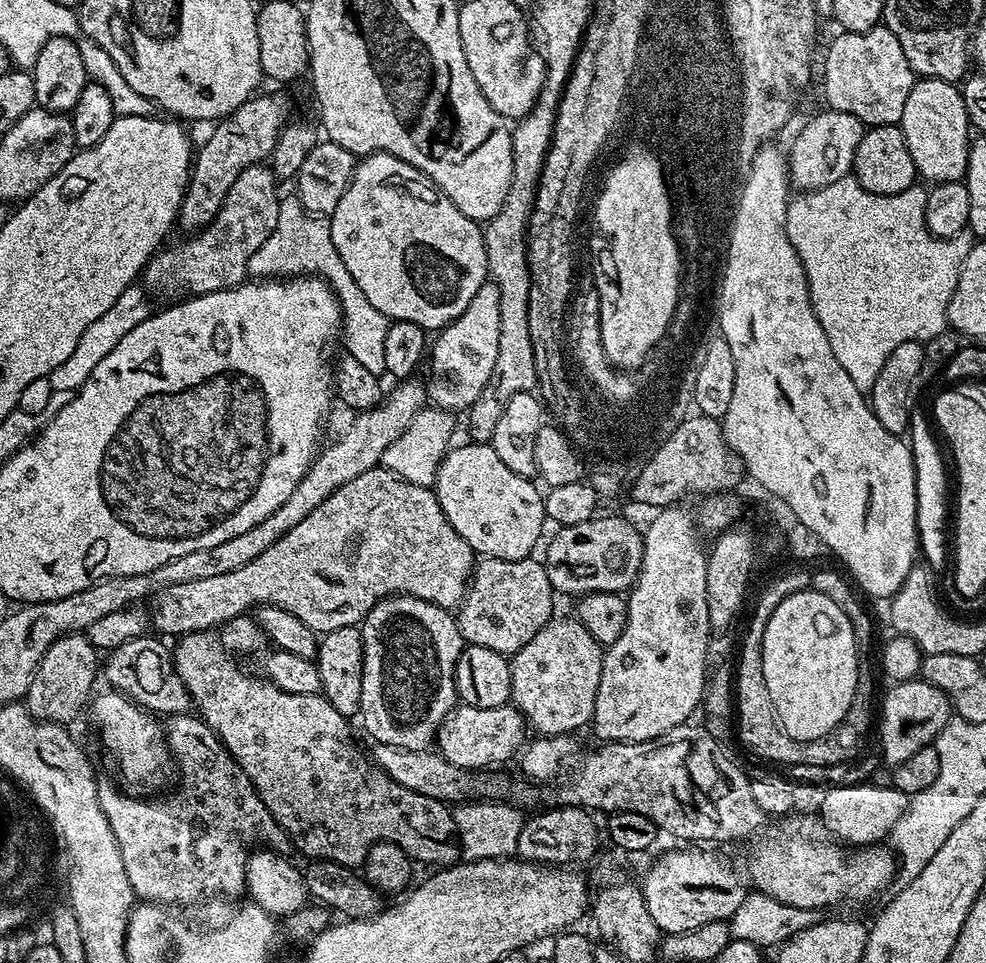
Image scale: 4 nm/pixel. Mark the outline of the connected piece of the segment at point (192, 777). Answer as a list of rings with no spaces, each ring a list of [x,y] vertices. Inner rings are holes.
[[[199,715],[171,717],[166,724],[166,739],[175,771],[180,771],[180,785],[169,796],[141,798],[121,790],[115,783],[101,783],[97,787],[102,814],[106,814],[110,830],[114,830],[118,850],[122,854],[122,866],[126,866],[126,878],[130,878],[132,891],[141,901],[165,906],[196,904],[203,896],[243,897],[250,850],[263,846],[269,852],[288,856],[294,848],[292,838],[286,834],[286,830],[282,830],[282,826],[278,826],[274,814],[266,810],[266,802],[262,802],[242,766],[238,766],[211,726]]]

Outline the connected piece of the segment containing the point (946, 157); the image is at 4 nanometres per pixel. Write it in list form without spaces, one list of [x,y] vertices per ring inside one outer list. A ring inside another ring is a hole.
[[[917,79],[916,84],[906,98],[906,106],[902,106],[902,118],[899,126],[906,138],[906,146],[910,149],[910,158],[914,158],[914,166],[921,181],[929,180],[928,184],[932,186],[963,181],[968,165],[970,125],[964,93],[953,81]]]

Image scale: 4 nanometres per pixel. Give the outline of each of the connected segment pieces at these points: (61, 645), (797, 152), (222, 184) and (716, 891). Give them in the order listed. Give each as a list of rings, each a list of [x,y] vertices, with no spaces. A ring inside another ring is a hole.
[[[69,634],[67,636],[59,636],[46,650],[46,654],[42,658],[42,662],[28,687],[26,707],[30,710],[30,714],[38,720],[51,720],[54,724],[71,725],[71,720],[83,708],[85,711],[86,705],[93,695],[92,687],[95,686],[96,680],[98,684],[98,660],[96,664],[96,656],[98,657],[98,650],[88,641],[87,635]]]
[[[823,111],[801,126],[800,133],[792,140],[792,149],[787,149],[788,179],[793,189],[813,192],[815,188],[838,182],[852,172],[854,154],[858,150],[858,142],[862,142],[866,125],[854,118],[854,114]]]
[[[280,92],[273,96],[260,95],[253,95],[252,99],[242,102],[238,110],[215,121],[213,128],[216,129],[209,134],[208,141],[201,148],[199,145],[188,177],[188,186],[180,203],[178,228],[184,234],[195,234],[212,224],[238,174],[242,174],[242,170],[251,164],[264,164],[271,157],[281,128],[290,120],[288,100]]]
[[[668,852],[653,862],[652,869],[642,879],[646,910],[650,910],[650,918],[654,918],[664,934],[694,930],[698,926],[706,926],[706,922],[727,922],[744,901],[746,884],[742,876],[741,880],[739,874],[726,861],[719,860],[716,856],[707,856],[704,852]]]

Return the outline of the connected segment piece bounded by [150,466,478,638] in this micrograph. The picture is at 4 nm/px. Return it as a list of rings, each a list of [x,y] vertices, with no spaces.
[[[377,466],[366,470],[366,474],[358,474],[358,478],[350,478],[350,482],[346,482],[346,486],[334,490],[334,494],[330,494],[330,498],[326,498],[326,502],[322,502],[322,506],[318,506],[318,510],[306,514],[306,518],[302,518],[302,522],[298,522],[298,526],[294,526],[294,530],[282,534],[282,538],[278,538],[278,542],[274,542],[274,546],[270,546],[270,550],[262,550],[262,554],[258,554],[258,558],[254,558],[254,562],[246,562],[246,566],[242,566],[238,570],[230,570],[230,574],[218,574],[215,578],[202,578],[198,582],[182,582],[169,588],[163,588],[161,592],[151,597],[150,624],[153,629],[157,628],[155,631],[161,637],[179,638],[189,632],[207,632],[219,629],[225,624],[230,624],[234,618],[245,615],[249,610],[269,604],[275,608],[290,610],[290,614],[294,614],[294,618],[299,618],[301,622],[306,622],[306,626],[310,626],[310,630],[323,634],[339,628],[359,625],[366,618],[366,614],[370,614],[373,606],[387,596],[413,596],[436,604],[440,608],[456,610],[464,603],[464,595],[468,593],[468,585],[477,560],[477,553],[473,552],[472,547],[466,542],[466,538],[462,538],[462,534],[458,534],[458,530],[454,530],[454,526],[446,518],[432,488],[423,488],[414,482],[406,482],[401,476],[395,476],[389,468]]]

